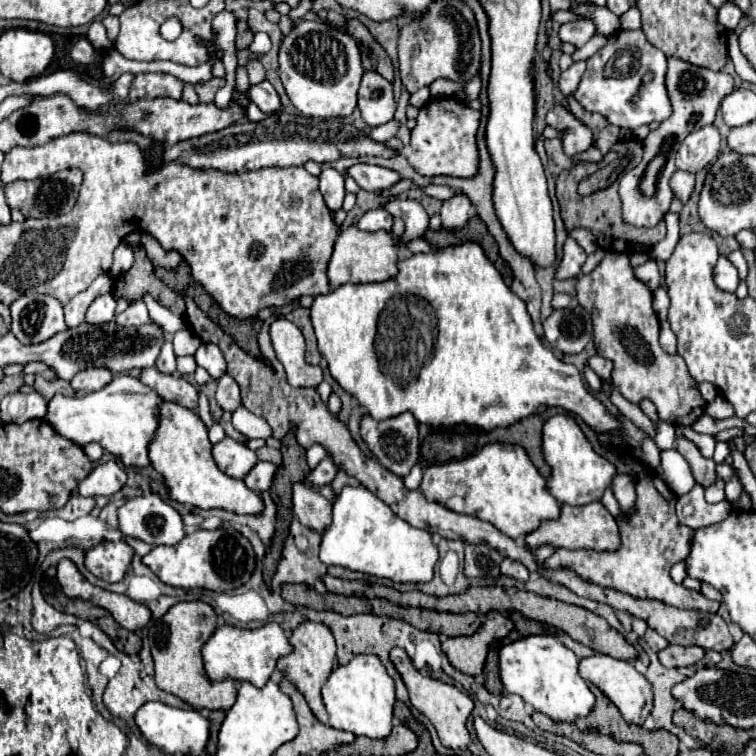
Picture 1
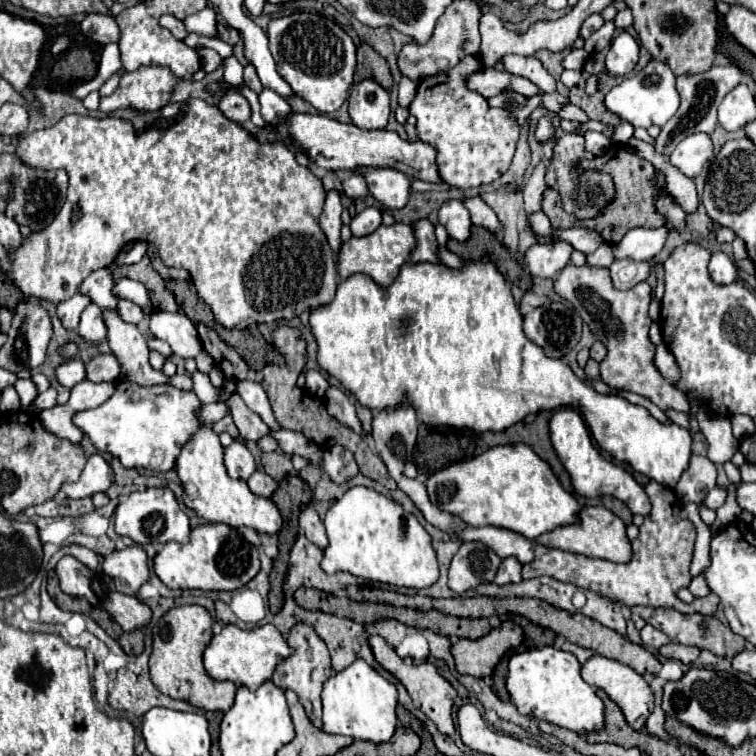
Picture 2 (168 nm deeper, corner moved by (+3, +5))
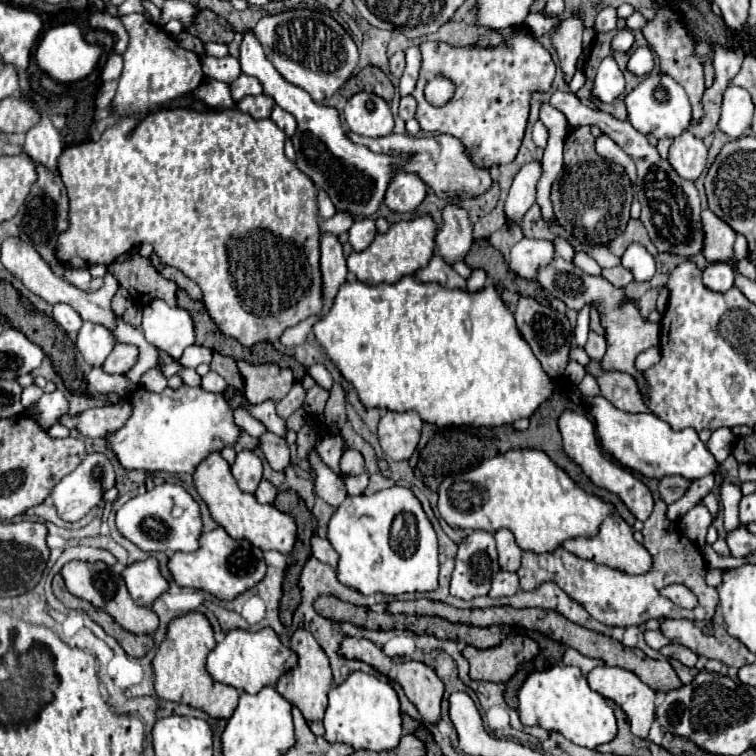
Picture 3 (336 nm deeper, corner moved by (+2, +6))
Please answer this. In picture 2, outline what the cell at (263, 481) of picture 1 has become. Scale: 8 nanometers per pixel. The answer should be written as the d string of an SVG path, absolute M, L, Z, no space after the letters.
M255 471L255 473L251 475L251 479L247 481L247 485L249 485L249 489L251 489L255 495L259 495L259 497L271 497L273 491L277 489L277 483L275 483L267 473L261 473L261 471Z

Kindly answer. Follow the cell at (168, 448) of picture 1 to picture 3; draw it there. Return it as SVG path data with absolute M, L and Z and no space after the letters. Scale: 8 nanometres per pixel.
M212 452L206 460L202 460L196 466L192 478L200 498L210 510L212 520L218 522L232 538L246 538L262 550L278 550L282 554L288 554L292 550L296 542L294 520L288 514L276 510L272 504L260 504L254 494L242 492L230 474L230 464L222 458L220 452Z

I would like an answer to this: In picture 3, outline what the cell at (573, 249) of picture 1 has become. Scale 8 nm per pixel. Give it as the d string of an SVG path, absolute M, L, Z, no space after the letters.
M522 238L510 254L510 268L522 278L536 278L542 266L548 266L554 260L554 244L548 240Z

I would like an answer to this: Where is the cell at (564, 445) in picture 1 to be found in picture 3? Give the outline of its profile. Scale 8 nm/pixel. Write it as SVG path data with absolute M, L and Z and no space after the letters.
M566 410L560 418L558 418L558 428L560 428L560 434L562 434L562 444L564 444L564 450L566 454L584 470L584 474L592 480L594 486L598 488L604 488L608 492L614 492L616 496L622 498L622 502L628 506L628 510L638 518L638 520L646 520L650 514L652 514L652 508L654 508L654 498L652 498L652 492L648 490L648 486L638 480L628 468L620 468L612 458L608 458L602 448L598 446L598 438L596 438L596 432L594 432L594 422L586 416L586 414L580 414L580 412L574 412L574 410Z

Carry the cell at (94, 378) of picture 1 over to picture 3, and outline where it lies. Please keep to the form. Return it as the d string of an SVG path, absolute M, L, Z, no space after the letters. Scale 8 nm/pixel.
M116 344L110 356L106 358L106 362L102 364L102 370L106 374L126 374L134 366L136 358L138 358L138 350L134 350L134 346Z

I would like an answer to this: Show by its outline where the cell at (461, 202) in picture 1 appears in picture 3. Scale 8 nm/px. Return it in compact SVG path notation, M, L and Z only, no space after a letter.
M448 202L442 210L442 228L436 236L436 248L446 262L462 260L472 246L472 222L468 210L458 202Z

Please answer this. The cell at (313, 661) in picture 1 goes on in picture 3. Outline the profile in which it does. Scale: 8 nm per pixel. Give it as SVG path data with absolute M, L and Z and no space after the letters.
M298 628L292 638L290 638L290 646L292 650L298 654L298 664L296 668L292 668L290 672L282 674L278 678L278 684L276 684L276 690L294 706L298 706L310 726L310 730L316 734L316 736L322 736L324 734L324 726L322 726L322 718L324 718L324 710L326 710L326 694L328 690L332 688L332 672L330 672L330 662L328 662L328 656L326 652L320 648L320 644L314 640L314 636L304 630L304 628Z

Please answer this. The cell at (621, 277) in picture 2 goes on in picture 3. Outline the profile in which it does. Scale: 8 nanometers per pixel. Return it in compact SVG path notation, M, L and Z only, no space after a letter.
M624 266L604 268L604 270L602 270L602 276L604 276L604 278L606 278L610 284L614 284L614 286L620 286L620 288L628 286L628 284L634 280L632 272L630 272L628 268L624 268Z

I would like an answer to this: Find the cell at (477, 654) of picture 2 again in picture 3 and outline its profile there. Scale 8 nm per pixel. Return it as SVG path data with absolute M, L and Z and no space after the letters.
M510 634L492 648L478 650L474 646L466 646L462 650L462 656L470 664L470 678L488 682L508 682L516 668L536 654L538 644L526 634Z

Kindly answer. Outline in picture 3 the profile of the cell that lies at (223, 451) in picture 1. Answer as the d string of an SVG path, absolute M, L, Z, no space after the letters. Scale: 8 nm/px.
M252 450L238 452L232 464L232 476L242 492L254 492L262 480L262 460Z

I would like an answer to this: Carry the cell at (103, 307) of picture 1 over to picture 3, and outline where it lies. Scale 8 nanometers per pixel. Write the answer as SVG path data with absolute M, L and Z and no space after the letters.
M84 322L80 332L78 332L78 340L76 346L82 354L82 358L92 364L92 366L102 366L102 362L106 360L106 356L110 354L110 350L114 348L114 338L112 334L98 324L92 322Z

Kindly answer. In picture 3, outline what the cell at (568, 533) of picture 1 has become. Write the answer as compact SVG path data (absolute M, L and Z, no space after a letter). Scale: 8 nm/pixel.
M618 514L606 516L604 522L600 524L600 530L596 536L592 536L592 538L570 538L570 540L562 542L562 548L580 556L580 558L594 560L598 564L604 564L604 566L610 566L610 568L616 568L616 570L622 570L628 574L644 574L652 566L652 558L650 558L648 550L634 540L632 528Z

